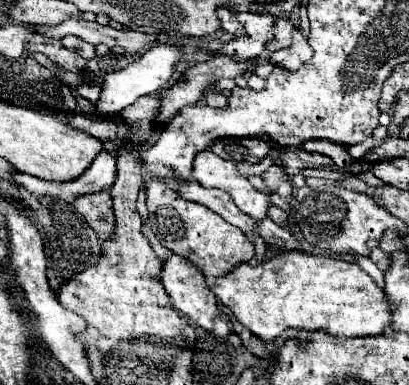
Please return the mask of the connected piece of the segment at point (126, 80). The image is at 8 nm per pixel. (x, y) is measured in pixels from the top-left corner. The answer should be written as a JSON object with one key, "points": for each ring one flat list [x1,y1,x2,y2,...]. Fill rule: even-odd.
{"points":[[153,45,139,61,127,65,125,69,107,73,103,77,103,81,101,81,101,85,99,85,101,87,101,95,99,95,99,101,95,103,93,115,97,115,97,117,119,115,125,107,133,105,139,97,151,95,151,93,159,91,169,81,169,77,173,75,173,69,179,63,179,59,181,59,181,49,179,47,173,47,173,45]]}

